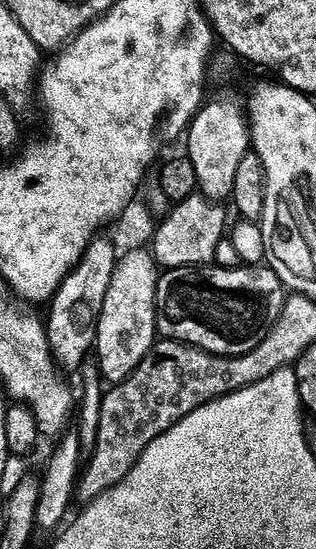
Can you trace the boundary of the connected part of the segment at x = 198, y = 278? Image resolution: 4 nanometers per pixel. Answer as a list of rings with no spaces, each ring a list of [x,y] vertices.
[[[241,265],[232,270],[173,267],[165,270],[157,281],[156,330],[165,340],[185,343],[212,355],[242,356],[262,344],[278,321],[285,300],[286,284],[268,265]]]

